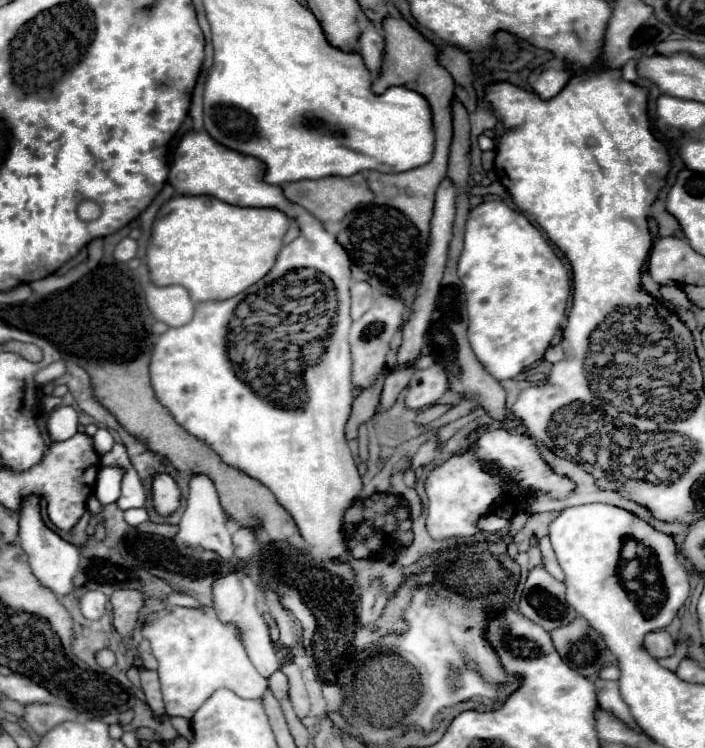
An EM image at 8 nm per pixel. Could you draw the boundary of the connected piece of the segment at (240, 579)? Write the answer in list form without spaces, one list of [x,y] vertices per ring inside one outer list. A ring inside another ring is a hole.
[[[232,572],[214,582],[214,606],[216,606],[218,618],[224,620],[224,624],[236,624],[236,628],[240,628],[240,640],[242,640],[252,664],[256,666],[256,670],[262,676],[270,676],[272,672],[276,672],[280,668],[280,660],[276,658],[276,652],[274,652],[272,640],[270,640],[270,632],[268,632],[268,624],[264,622],[264,618],[260,616],[260,612],[256,608],[258,598],[260,598],[258,584],[244,572]]]

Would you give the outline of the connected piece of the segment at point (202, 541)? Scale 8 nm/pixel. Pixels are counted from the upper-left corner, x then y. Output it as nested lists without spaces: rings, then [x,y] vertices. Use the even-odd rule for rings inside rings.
[[[190,474],[190,494],[188,494],[188,502],[186,502],[186,510],[180,518],[178,524],[178,534],[174,538],[174,542],[178,546],[190,546],[190,548],[206,548],[206,550],[214,550],[218,552],[224,560],[228,560],[234,550],[232,550],[232,538],[230,538],[230,530],[228,530],[228,522],[226,522],[226,514],[220,506],[218,500],[218,492],[216,486],[212,484],[212,480],[204,474]]]

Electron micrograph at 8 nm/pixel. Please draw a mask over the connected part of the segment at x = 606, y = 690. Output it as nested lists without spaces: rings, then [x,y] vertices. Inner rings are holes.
[[[594,680],[594,686],[596,686],[596,694],[598,694],[598,704],[606,710],[610,710],[614,716],[622,718],[628,726],[632,726],[634,730],[640,730],[636,724],[634,724],[634,718],[630,716],[630,710],[628,706],[624,704],[622,696],[620,696],[620,690],[618,690],[618,682],[612,682],[612,680]]]

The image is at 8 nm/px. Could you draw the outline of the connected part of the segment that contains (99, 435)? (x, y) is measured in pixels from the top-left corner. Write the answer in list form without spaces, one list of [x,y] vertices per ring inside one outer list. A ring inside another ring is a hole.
[[[98,428],[98,432],[96,432],[96,436],[92,438],[92,442],[94,442],[96,452],[102,454],[102,452],[108,452],[108,450],[112,448],[114,438],[112,438],[112,434],[110,434],[106,428]]]

